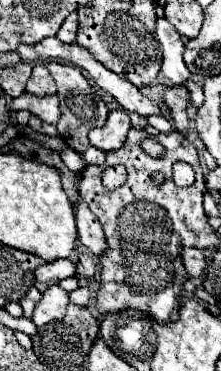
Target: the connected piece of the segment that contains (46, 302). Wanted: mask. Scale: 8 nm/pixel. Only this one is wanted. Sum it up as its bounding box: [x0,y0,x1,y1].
[32,284,70,326]

